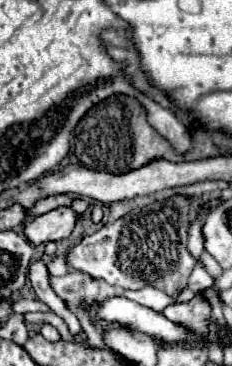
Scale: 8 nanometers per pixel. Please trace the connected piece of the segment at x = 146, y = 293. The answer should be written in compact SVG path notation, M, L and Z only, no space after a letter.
M147 285L147 287L139 289L139 291L123 291L121 287L109 287L109 295L105 295L101 299L101 303L105 299L111 299L111 297L127 297L131 301L137 301L143 307L149 307L149 309L157 311L157 313L161 313L171 303L171 297L167 293L163 293L163 291L159 291L159 289L151 287L151 285Z

